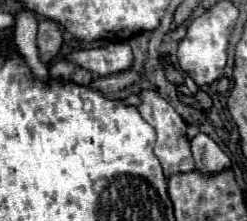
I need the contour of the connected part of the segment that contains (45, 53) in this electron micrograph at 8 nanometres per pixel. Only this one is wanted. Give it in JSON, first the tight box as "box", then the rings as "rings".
{"box":[37,20,63,66],"rings":[[[49,20],[39,22],[39,28],[37,28],[37,48],[39,48],[41,62],[49,66],[51,58],[57,56],[61,46],[63,46],[63,34],[61,34],[57,22],[49,22]]]}

